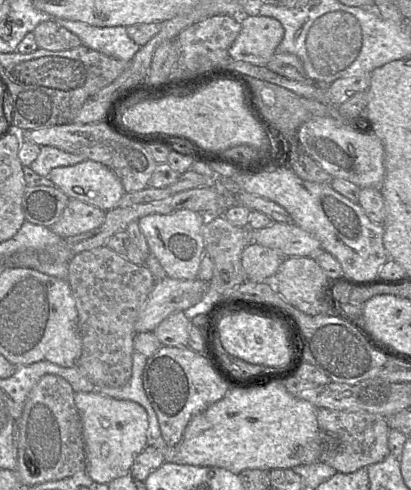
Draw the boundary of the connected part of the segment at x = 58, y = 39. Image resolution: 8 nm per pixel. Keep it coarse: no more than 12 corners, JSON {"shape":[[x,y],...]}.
{"shape":[[50,20],[33,34],[41,49],[82,45],[77,35]]}

